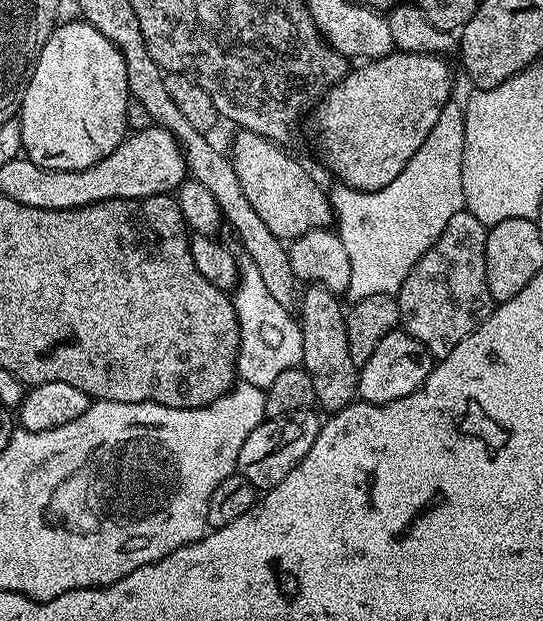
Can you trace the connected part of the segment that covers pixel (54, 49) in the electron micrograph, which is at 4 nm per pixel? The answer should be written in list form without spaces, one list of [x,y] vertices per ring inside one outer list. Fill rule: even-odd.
[[[85,21],[78,23],[59,22],[40,57],[26,86],[22,98],[20,118],[22,121],[22,150],[25,158],[36,165],[53,171],[88,169],[96,161],[104,161],[112,149],[116,149],[128,134],[125,121],[125,107],[131,96],[128,87],[124,57],[120,49],[108,41],[99,30]]]

